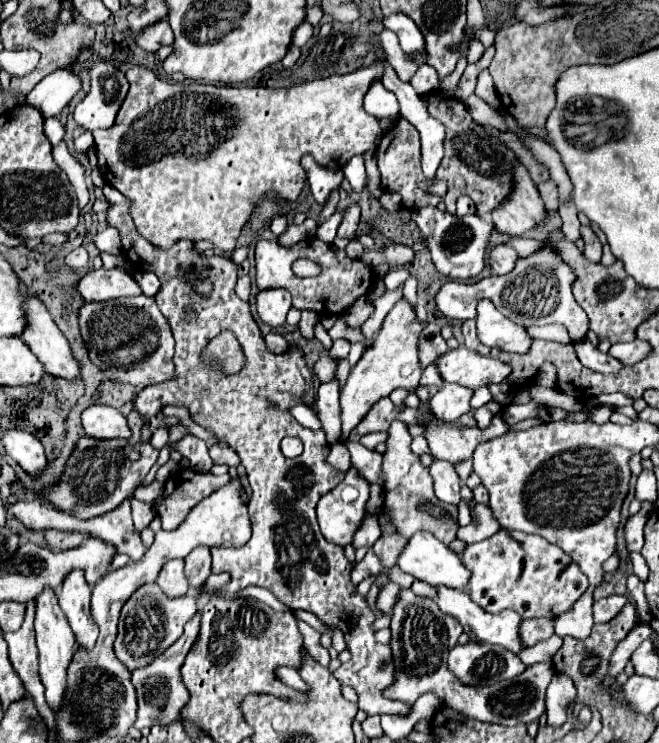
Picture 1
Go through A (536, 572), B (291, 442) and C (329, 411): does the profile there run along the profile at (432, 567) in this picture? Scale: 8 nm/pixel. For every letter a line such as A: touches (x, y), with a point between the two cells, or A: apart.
A: touches (467, 569)
B: apart
C: apart

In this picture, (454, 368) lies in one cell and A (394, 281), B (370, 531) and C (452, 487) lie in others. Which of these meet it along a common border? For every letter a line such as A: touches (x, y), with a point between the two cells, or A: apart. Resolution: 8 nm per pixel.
A: apart
B: apart
C: apart

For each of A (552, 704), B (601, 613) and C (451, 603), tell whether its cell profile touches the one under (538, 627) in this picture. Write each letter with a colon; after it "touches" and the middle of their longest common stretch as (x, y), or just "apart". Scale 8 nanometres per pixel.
A: apart
B: apart
C: touches (518, 633)

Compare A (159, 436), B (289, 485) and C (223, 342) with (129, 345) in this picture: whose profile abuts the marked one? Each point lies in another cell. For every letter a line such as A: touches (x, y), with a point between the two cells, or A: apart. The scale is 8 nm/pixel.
A: apart
B: touches (174, 346)
C: apart

